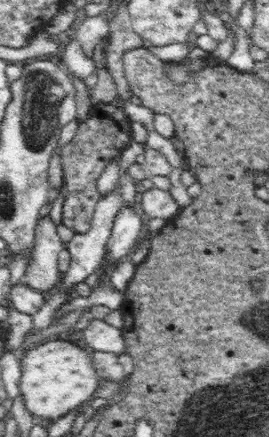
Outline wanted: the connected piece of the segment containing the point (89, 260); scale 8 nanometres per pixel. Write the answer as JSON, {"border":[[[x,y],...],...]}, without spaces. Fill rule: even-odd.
{"border":[[[116,187],[111,193],[99,197],[98,202],[95,204],[93,217],[91,220],[91,227],[86,234],[75,234],[74,238],[66,244],[66,249],[70,253],[70,266],[65,273],[63,273],[62,282],[58,284],[55,291],[64,294],[70,288],[74,288],[79,283],[84,283],[94,274],[94,271],[104,260],[104,254],[107,253],[107,244],[112,234],[112,224],[118,216],[118,212],[124,206],[124,198],[120,193],[120,188]]]}

